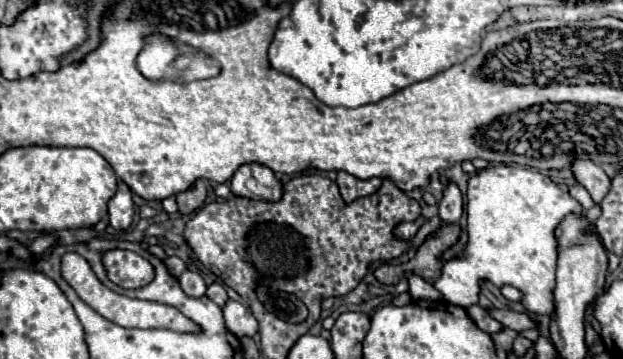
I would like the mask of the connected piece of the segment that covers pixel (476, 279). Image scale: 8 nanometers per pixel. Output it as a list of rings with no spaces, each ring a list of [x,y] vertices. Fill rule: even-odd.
[[[496,165],[468,179],[468,243],[462,259],[450,259],[442,265],[442,275],[434,287],[442,297],[460,307],[478,303],[480,281],[490,281],[496,287],[512,285],[522,293],[522,305],[530,313],[550,315],[554,311],[554,283],[558,243],[554,237],[556,225],[568,213],[582,213],[582,205],[550,181],[550,177],[524,169]]]

